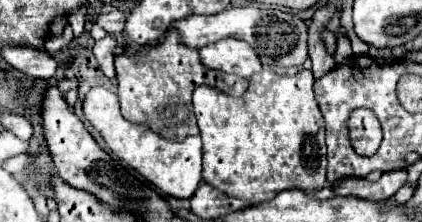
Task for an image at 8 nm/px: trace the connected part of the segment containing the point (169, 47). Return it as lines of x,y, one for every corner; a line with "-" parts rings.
170,28
166,38
158,44
146,44
134,48
130,54
118,54
114,58
116,80
118,80
118,98
122,106
122,116
130,122
144,122
154,128
162,138
182,140
190,134
198,134
196,118
192,112
192,92
198,84
222,82
222,92
238,96
246,92
246,78
204,68
198,58
198,50
186,46
180,40
176,28

